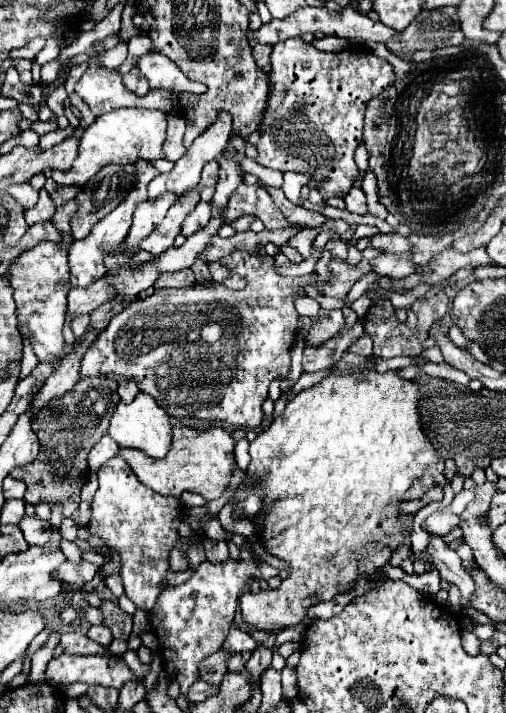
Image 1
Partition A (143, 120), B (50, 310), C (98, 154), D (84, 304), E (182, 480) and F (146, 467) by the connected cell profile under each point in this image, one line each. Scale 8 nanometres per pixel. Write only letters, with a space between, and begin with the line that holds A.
A C
B
D
E F

